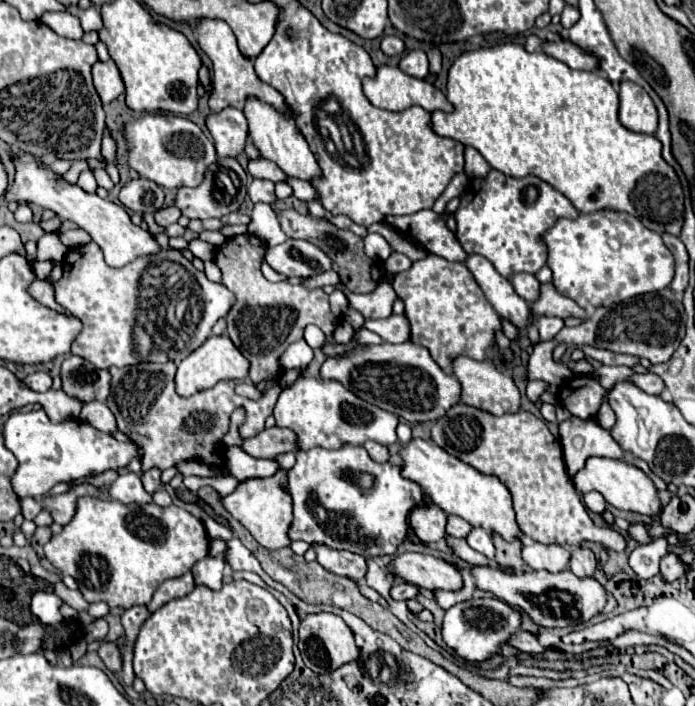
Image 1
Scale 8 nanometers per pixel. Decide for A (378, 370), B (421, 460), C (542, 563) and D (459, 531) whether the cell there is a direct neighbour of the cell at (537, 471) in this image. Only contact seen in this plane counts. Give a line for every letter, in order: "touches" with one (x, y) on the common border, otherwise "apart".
A: touches (446, 412)
B: touches (485, 474)
C: touches (549, 543)
D: apart

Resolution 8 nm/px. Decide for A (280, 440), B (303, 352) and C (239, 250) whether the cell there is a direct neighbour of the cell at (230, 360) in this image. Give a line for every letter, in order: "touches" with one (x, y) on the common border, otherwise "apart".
A: apart
B: apart
C: touches (240, 353)

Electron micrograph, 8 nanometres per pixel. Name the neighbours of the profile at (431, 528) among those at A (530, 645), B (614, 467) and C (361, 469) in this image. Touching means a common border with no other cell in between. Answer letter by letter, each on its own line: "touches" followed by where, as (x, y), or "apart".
A: apart
B: apart
C: touches (409, 515)

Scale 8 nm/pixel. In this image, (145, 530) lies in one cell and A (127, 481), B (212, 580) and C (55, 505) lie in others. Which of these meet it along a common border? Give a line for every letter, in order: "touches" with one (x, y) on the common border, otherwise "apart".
A: touches (130, 503)
B: touches (197, 561)
C: touches (76, 507)

